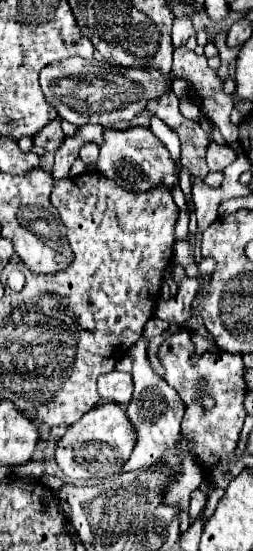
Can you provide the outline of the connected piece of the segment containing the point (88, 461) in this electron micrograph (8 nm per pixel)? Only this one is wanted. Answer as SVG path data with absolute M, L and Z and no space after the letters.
M101 404L79 422L71 424L63 438L57 442L55 462L59 464L61 472L71 480L89 480L89 478L109 478L121 474L121 466L129 460L131 450L135 446L135 430L125 416L125 408L119 404Z

